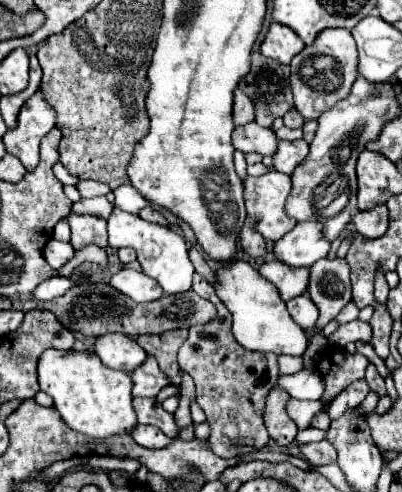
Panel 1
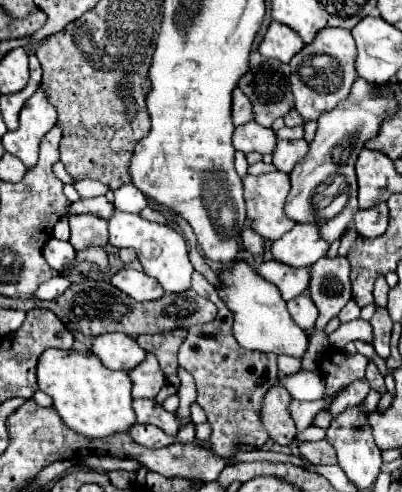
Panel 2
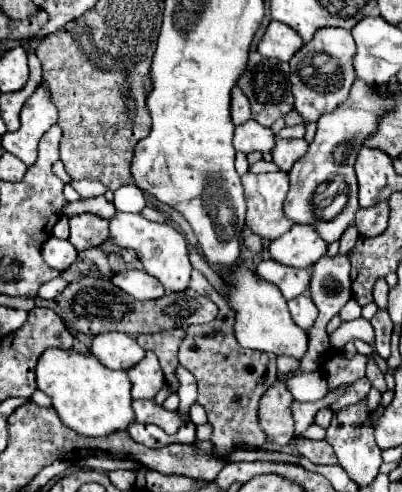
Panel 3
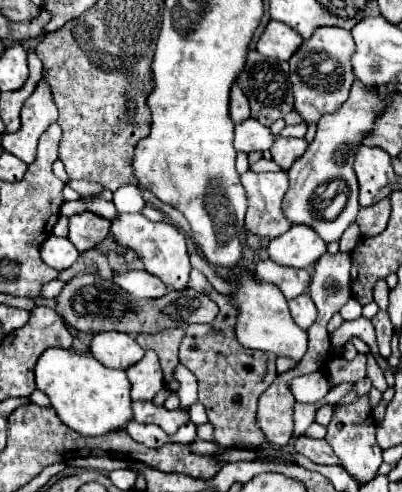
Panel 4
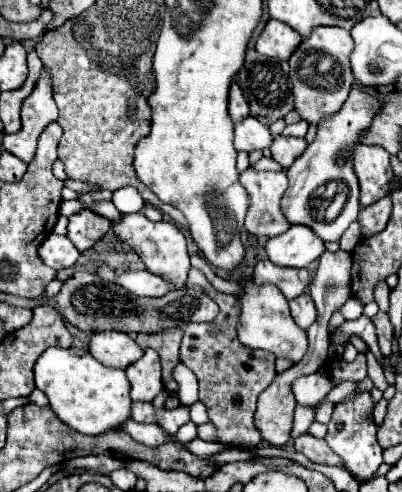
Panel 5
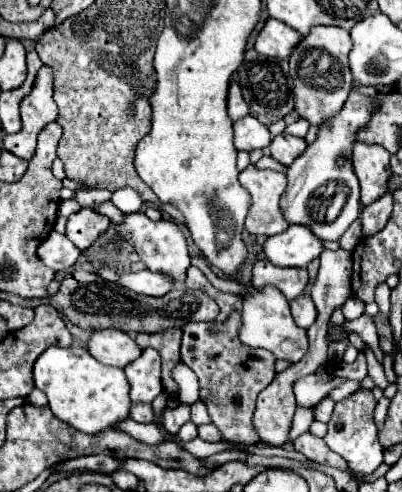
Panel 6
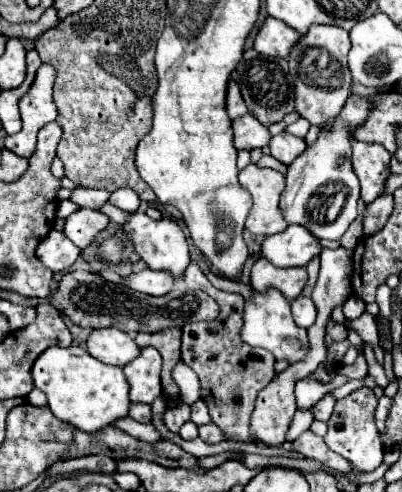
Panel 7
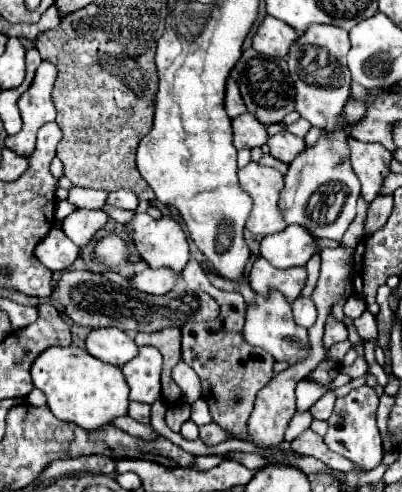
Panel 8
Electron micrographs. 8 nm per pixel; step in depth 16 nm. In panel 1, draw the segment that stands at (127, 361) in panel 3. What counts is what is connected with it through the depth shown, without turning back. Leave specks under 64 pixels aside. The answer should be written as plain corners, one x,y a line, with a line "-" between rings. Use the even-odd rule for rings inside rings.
108,334
100,336
94,344
94,352
100,356
100,360
114,370
122,372
134,372
138,366
144,364
146,352
136,344
136,340
120,334

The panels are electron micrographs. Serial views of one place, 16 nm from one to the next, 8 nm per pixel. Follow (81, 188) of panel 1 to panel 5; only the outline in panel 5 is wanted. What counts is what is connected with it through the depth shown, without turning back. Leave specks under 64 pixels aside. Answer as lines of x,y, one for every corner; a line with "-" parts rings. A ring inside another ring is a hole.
71,179
65,180
64,186
76,191
77,193
87,193
92,191
98,191
101,189
98,185
93,185
84,181
75,181

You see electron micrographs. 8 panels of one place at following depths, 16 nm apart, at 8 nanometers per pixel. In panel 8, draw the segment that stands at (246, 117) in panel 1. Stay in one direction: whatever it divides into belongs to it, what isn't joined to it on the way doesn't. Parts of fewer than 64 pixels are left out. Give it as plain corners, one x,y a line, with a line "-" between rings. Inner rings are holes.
232,78
228,80
228,86
226,86
226,112
228,112
230,118
236,118
236,116
246,114
244,100
242,100
242,96
240,96
238,84
236,84

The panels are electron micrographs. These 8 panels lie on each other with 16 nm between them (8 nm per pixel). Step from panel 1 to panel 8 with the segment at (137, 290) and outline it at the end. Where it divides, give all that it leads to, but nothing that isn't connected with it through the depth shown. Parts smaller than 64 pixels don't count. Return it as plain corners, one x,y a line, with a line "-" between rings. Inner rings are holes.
146,268
144,272
138,272
138,274
130,276
128,282
130,282
130,288
134,288
138,292
160,296
160,294
170,292
176,286
178,274
174,274
168,268
158,268
158,270

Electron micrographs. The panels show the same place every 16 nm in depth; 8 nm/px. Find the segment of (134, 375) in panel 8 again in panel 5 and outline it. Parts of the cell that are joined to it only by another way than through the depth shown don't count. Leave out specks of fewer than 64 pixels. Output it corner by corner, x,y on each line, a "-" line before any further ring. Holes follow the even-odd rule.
146,350
144,356
126,368
126,376
132,384
130,396
134,402
152,402
154,396
164,388
162,384
162,370
160,370
160,358
156,352

